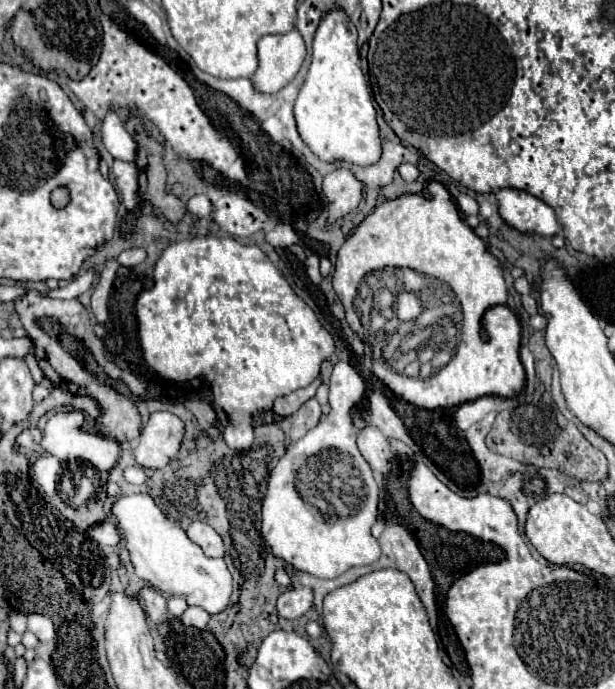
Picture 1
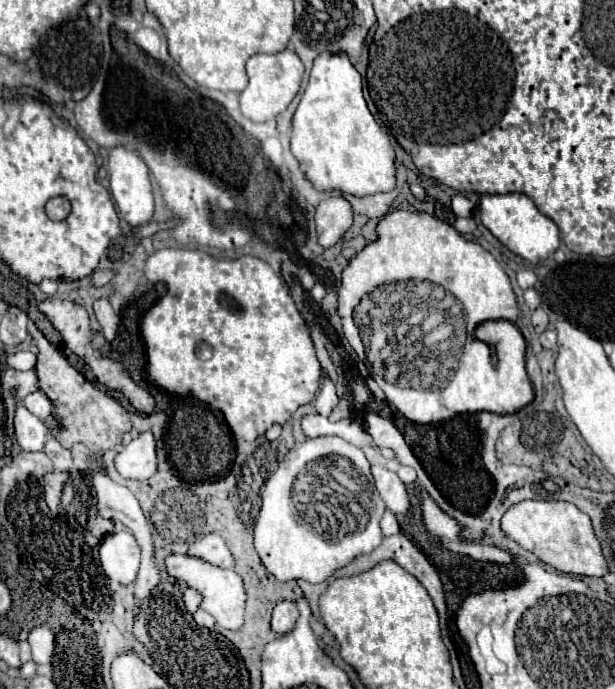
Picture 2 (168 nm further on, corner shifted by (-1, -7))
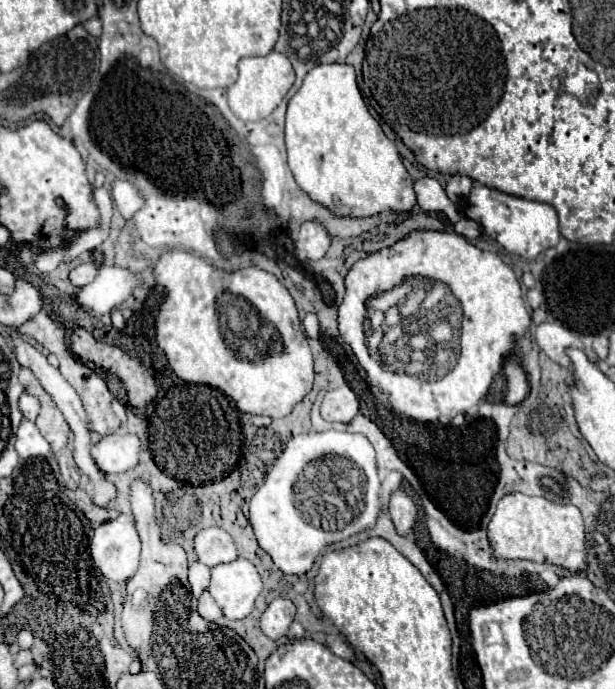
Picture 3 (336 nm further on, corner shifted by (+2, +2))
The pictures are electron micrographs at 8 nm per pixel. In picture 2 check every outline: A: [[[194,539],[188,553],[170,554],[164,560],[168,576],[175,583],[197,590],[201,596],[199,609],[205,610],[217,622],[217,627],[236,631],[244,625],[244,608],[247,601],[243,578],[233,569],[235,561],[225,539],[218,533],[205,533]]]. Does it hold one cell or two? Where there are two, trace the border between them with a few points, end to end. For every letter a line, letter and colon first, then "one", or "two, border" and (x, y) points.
A: two, border (188, 553), (201, 557), (220, 567), (232, 568)

